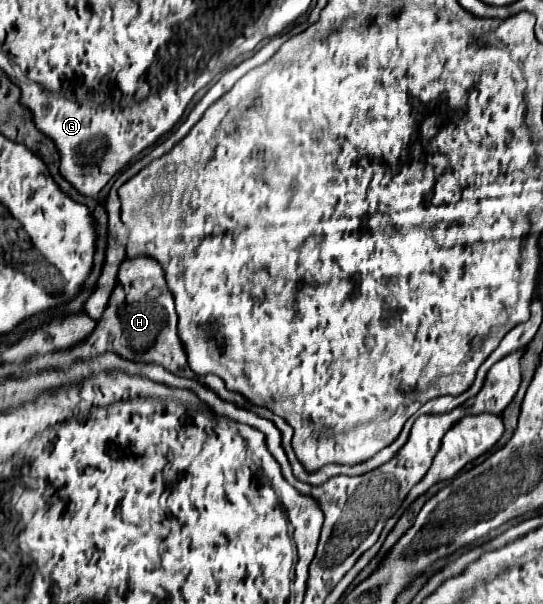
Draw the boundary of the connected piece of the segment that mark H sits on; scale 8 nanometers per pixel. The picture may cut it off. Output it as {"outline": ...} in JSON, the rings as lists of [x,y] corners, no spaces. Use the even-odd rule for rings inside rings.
{"outline":[[[134,257],[126,259],[120,267],[118,285],[112,293],[112,301],[104,311],[104,317],[96,325],[96,333],[84,343],[86,349],[76,347],[74,363],[96,359],[102,353],[116,353],[134,363],[162,365],[178,377],[198,379],[196,373],[186,365],[186,351],[178,335],[178,315],[172,301],[172,295],[166,287],[164,271],[152,257]]]}

